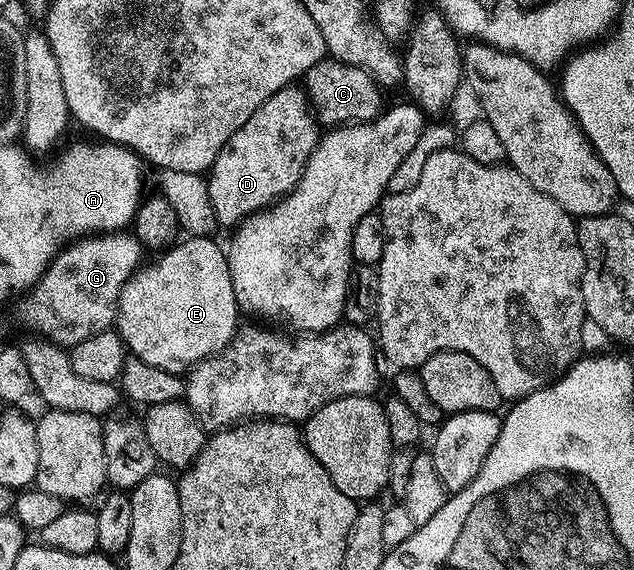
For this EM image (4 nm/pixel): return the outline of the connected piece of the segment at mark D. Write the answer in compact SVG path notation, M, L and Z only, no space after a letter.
M289 86L278 90L262 104L258 110L247 120L246 126L238 130L230 138L226 146L212 163L206 173L210 206L216 215L217 225L235 229L237 225L255 216L256 213L271 209L277 202L283 200L288 193L296 188L296 183L302 178L306 162L318 143L318 121L310 111L304 89L300 86Z

